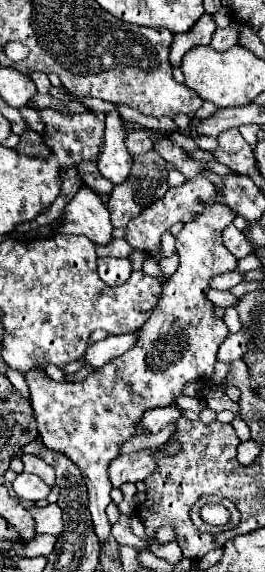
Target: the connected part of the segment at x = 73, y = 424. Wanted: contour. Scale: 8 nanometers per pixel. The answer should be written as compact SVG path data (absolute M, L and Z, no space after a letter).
M214 201L196 221L182 227L176 237L180 267L164 283L164 295L158 307L138 331L138 343L128 353L116 357L78 383L56 383L40 367L24 375L30 387L42 443L80 467L88 487L88 509L100 541L106 541L110 535L110 523L104 511L112 501L108 465L120 455L120 445L134 435L134 425L138 425L142 413L172 405L188 381L210 383L216 353L228 335L228 327L214 317L214 305L204 293L210 289L208 281L212 275L236 269L236 257L222 245L222 231L234 217L236 215L226 205Z

